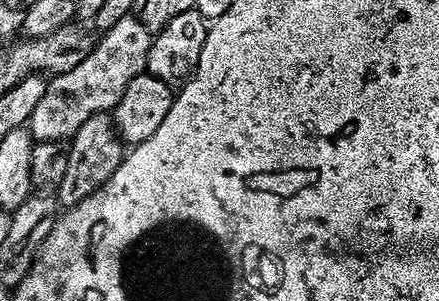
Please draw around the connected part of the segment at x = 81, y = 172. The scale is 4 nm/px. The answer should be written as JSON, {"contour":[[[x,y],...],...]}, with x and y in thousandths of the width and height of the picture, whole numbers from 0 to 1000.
{"contour":[[[223,375],[194,409],[157,462],[150,485],[153,538],[148,542],[148,581],[130,621],[134,678],[146,698],[166,691],[185,674],[203,648],[212,648],[267,568],[267,555],[285,518],[285,482],[271,439],[262,432],[262,409],[253,375]]]}

